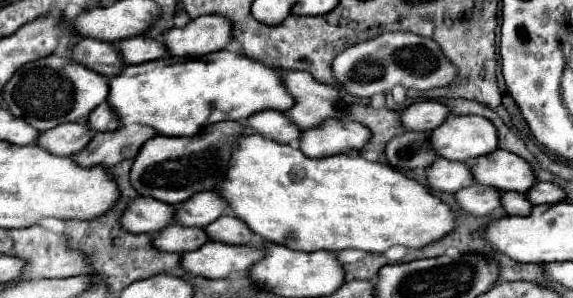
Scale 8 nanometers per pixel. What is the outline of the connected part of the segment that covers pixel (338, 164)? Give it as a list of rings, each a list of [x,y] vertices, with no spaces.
[[[243,134],[237,138],[237,150],[229,160],[229,170],[225,172],[225,178],[217,182],[215,192],[223,196],[231,214],[241,218],[263,240],[303,252],[359,248],[383,254],[395,244],[423,248],[455,228],[455,212],[445,202],[389,164],[369,162],[359,154],[307,158],[299,148],[273,142],[259,134]]]

